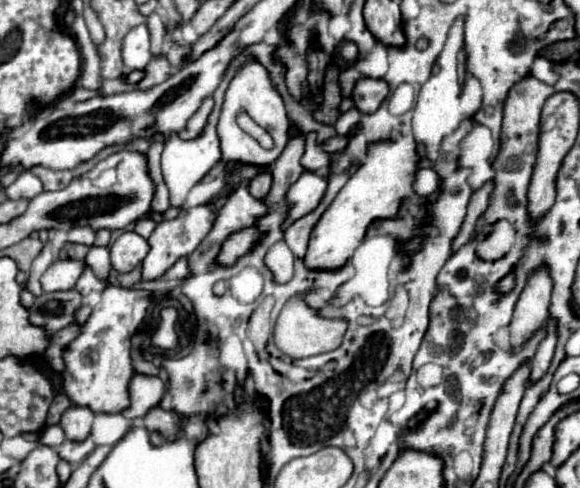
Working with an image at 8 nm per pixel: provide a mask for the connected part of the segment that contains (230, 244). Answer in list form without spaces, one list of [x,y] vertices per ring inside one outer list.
[[[254,227],[230,235],[230,237],[222,243],[222,249],[220,249],[220,255],[218,255],[216,261],[222,263],[222,265],[232,265],[234,259],[238,259],[238,255],[242,255],[242,251],[248,251],[254,235],[256,235]]]

